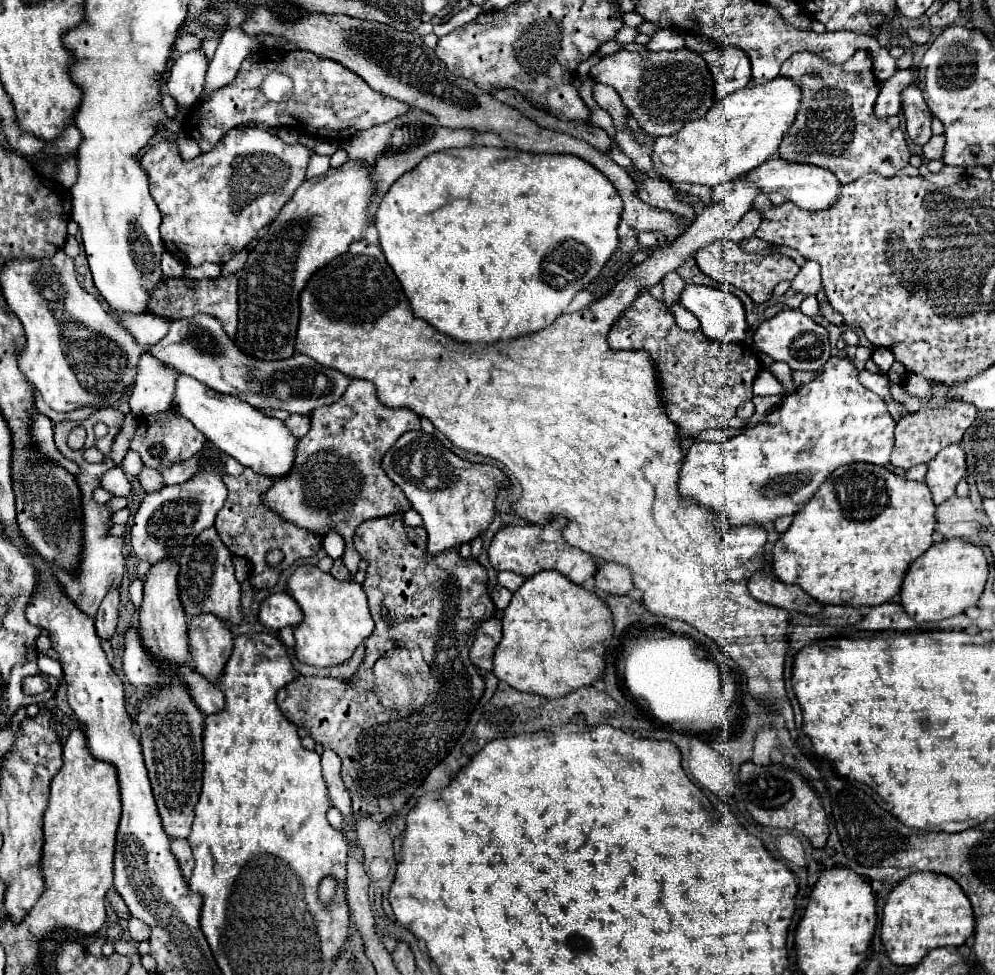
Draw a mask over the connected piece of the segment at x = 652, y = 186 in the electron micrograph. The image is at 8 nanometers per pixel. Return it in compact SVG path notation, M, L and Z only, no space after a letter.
M634 165L630 167L630 177L636 181L638 197L658 209L672 209L672 213L684 213L684 217L696 217L694 207L688 203L680 203L676 199L676 189L666 181L652 179L644 171L638 171Z

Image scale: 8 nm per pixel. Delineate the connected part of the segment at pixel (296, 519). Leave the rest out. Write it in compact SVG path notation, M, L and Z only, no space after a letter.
M354 379L340 401L314 409L310 419L312 429L298 441L292 473L274 481L264 501L272 511L298 527L312 529L320 535L324 529L336 529L346 541L342 561L353 578L361 561L352 543L354 529L366 519L390 515L394 509L402 509L402 513L410 509L410 501L402 489L388 479L380 461L404 431L420 429L420 417L406 407L390 409L382 405L370 381Z

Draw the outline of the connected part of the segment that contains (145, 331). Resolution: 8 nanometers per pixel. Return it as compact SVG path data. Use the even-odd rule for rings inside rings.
M120 313L120 323L136 337L136 341L140 341L140 345L144 343L146 347L154 345L154 341L160 341L170 329L168 319L156 317L152 313L144 313L144 315Z

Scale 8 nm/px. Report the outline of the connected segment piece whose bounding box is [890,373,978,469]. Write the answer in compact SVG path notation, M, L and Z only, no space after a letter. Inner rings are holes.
M906 373L902 387L920 401L920 411L914 415L906 415L896 423L894 429L894 449L890 455L890 463L894 467L902 467L902 469L910 469L918 463L928 463L940 449L960 443L964 431L972 425L972 421L976 419L976 407L974 405L964 405L962 401L954 401L952 405L946 405L944 409L928 409L928 379L914 375L914 373Z

